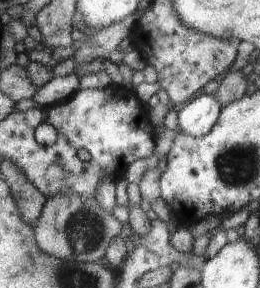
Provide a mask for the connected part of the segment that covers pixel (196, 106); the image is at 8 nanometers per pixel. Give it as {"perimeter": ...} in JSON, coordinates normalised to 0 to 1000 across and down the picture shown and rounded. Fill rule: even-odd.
{"perimeter":[[[831,323],[765,330],[688,389],[696,458],[796,472],[835,438],[862,375]]]}

